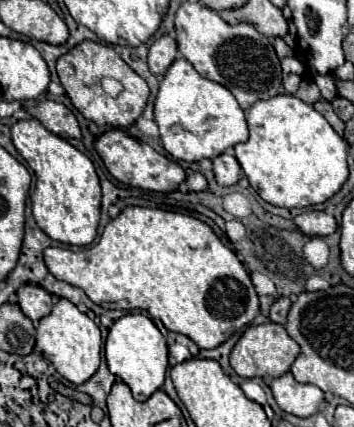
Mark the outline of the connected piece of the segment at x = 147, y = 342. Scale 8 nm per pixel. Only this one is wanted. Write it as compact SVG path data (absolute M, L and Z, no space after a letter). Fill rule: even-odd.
M129 313L117 319L109 329L105 341L105 359L109 371L129 385L133 397L137 401L147 401L157 389L163 387L167 373L167 341L149 317L141 313Z

